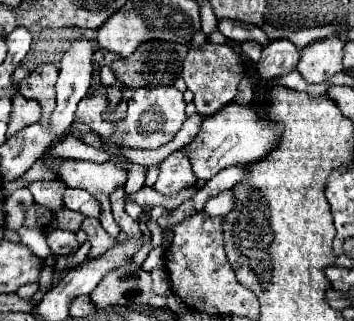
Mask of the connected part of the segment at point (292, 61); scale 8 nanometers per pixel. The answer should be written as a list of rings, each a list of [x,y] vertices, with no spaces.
[[[286,39],[270,41],[268,47],[262,49],[262,57],[256,65],[262,79],[272,79],[276,75],[284,75],[296,69],[300,51]]]

